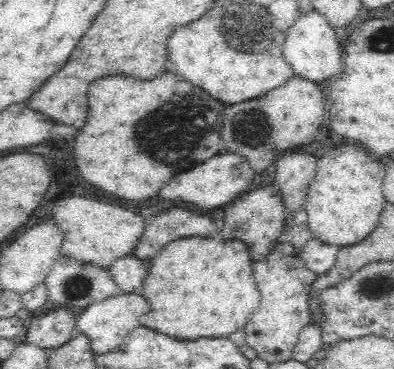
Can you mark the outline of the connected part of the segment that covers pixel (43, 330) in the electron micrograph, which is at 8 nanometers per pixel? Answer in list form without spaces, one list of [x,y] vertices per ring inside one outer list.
[[[60,306],[56,310],[42,310],[27,322],[22,338],[44,349],[54,349],[72,337],[76,322],[76,311],[68,308]]]

